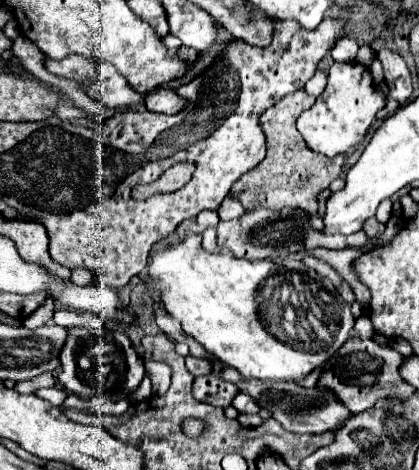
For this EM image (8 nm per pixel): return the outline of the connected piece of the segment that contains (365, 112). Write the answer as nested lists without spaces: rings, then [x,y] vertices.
[[[336,62],[328,72],[326,90],[318,96],[312,108],[298,116],[298,130],[312,150],[334,158],[338,154],[348,154],[350,148],[364,140],[376,112],[384,106],[386,96],[376,88],[368,66],[358,62]]]

